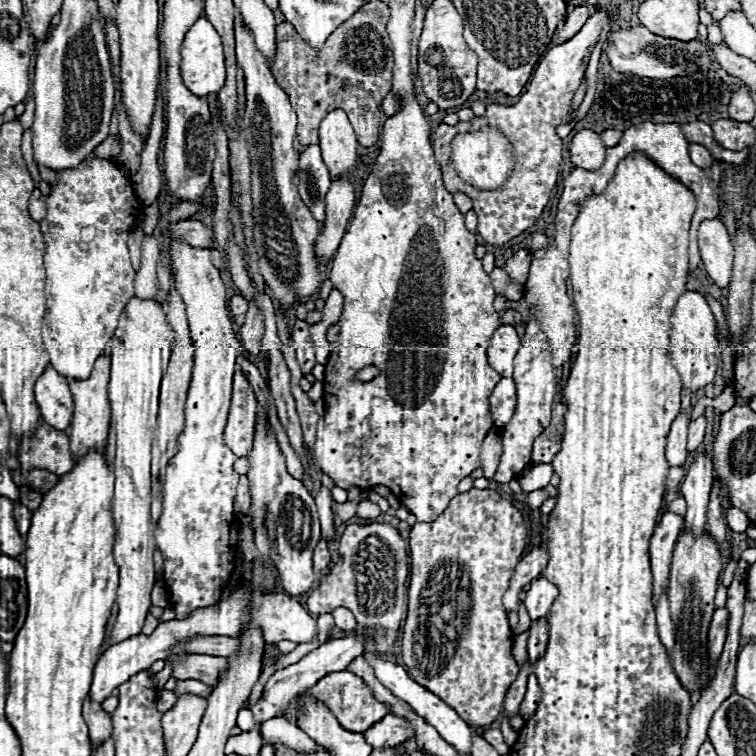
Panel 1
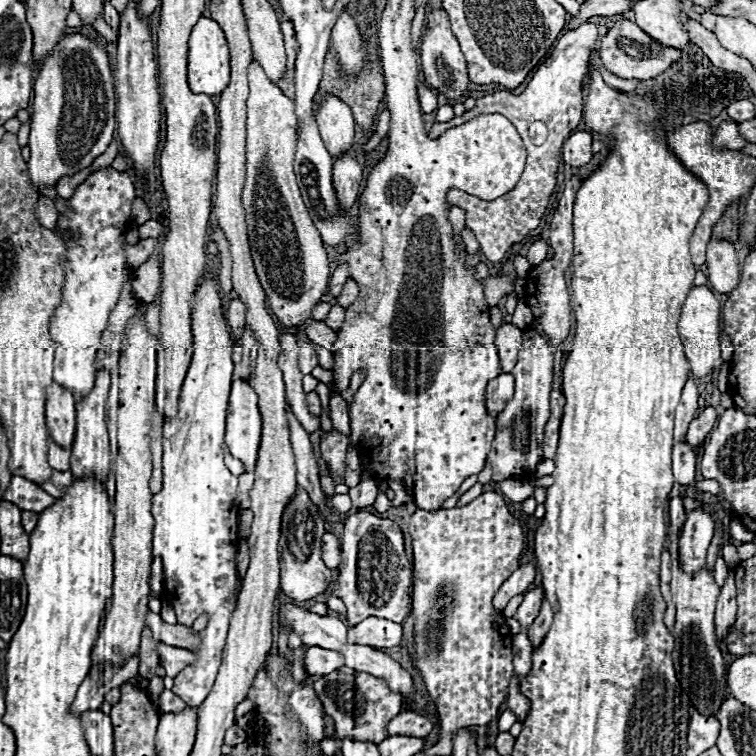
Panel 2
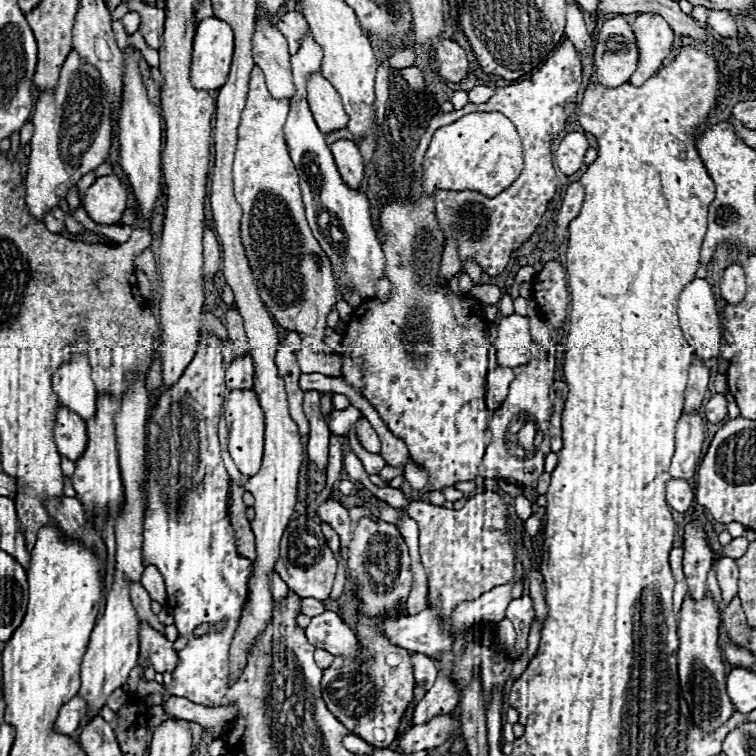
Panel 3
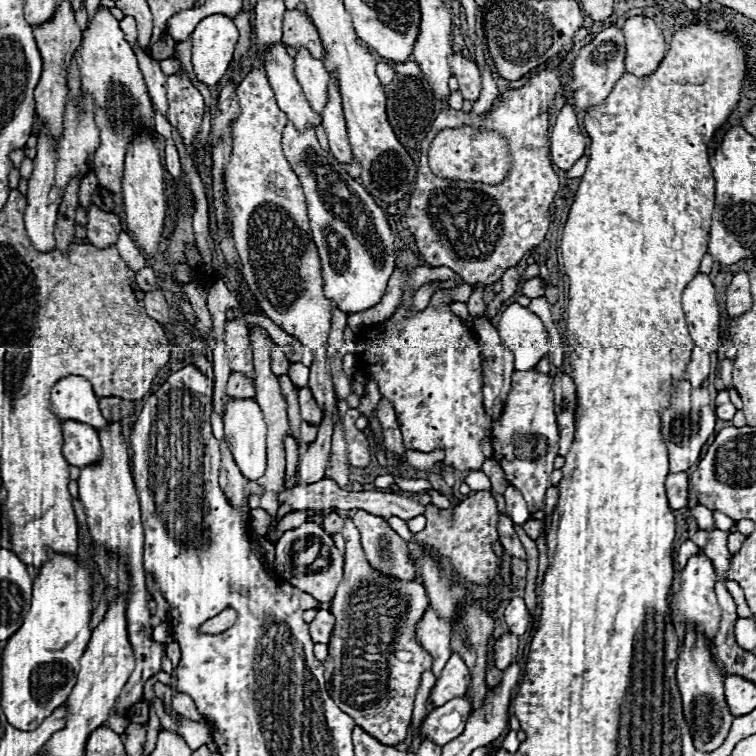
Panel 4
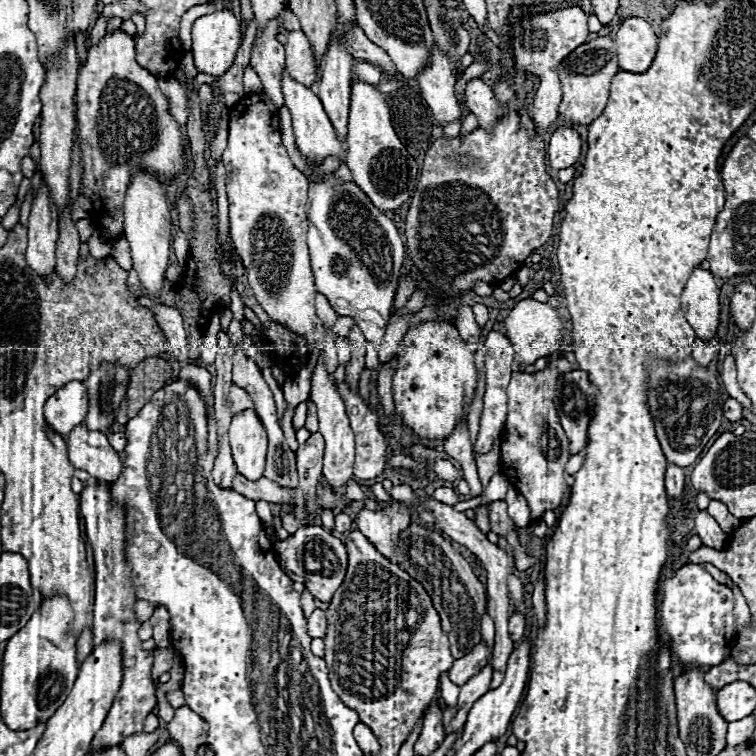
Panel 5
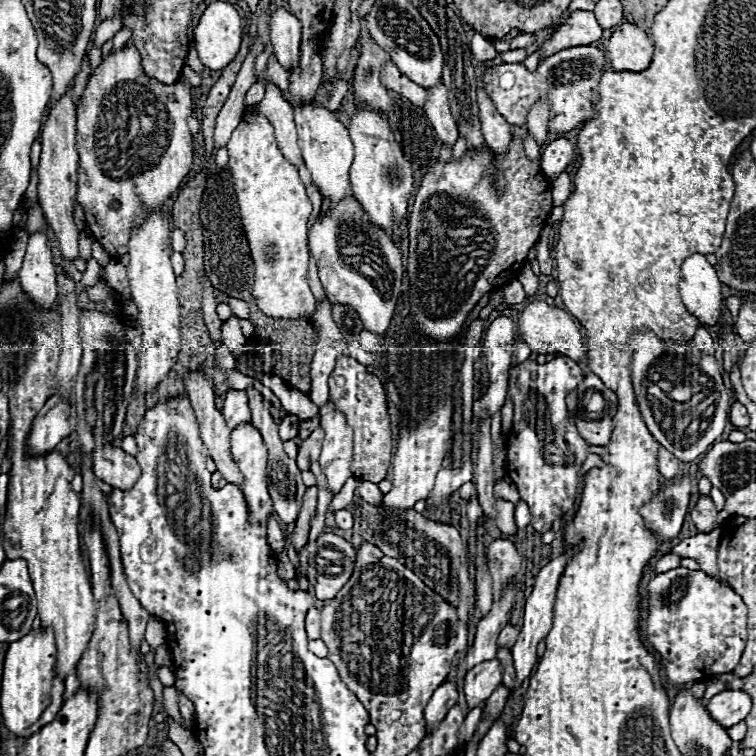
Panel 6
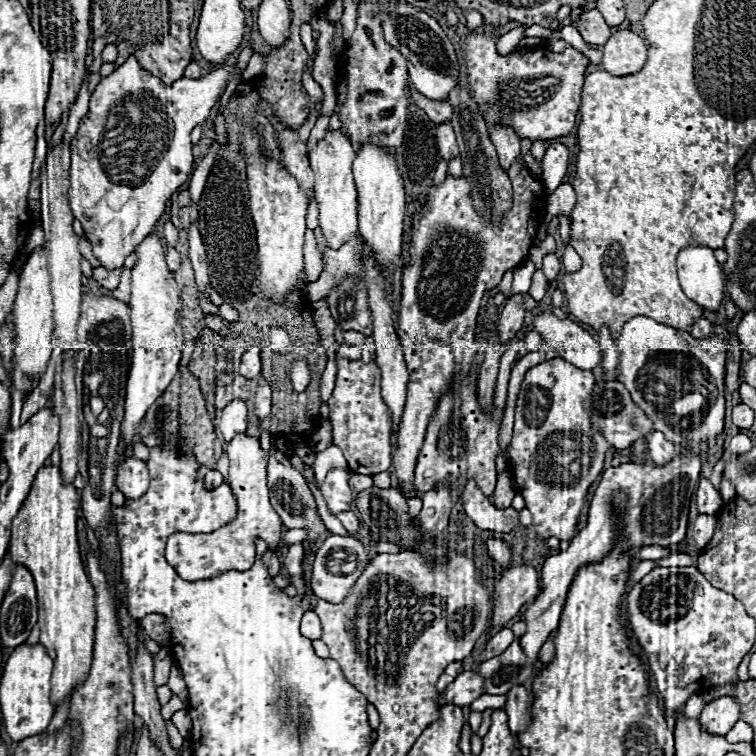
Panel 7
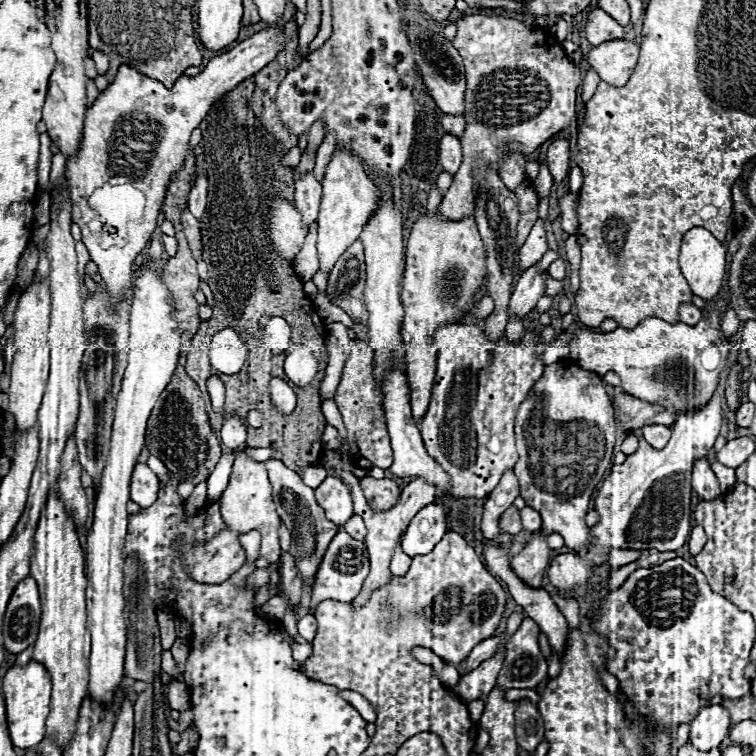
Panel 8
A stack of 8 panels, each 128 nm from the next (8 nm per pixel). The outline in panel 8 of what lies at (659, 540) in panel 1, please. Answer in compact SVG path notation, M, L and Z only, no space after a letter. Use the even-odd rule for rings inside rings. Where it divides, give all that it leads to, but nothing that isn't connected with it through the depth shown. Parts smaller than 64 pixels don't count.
M650 424L642 428L642 434L646 438L646 442L654 448L664 448L670 440L670 428L664 424Z

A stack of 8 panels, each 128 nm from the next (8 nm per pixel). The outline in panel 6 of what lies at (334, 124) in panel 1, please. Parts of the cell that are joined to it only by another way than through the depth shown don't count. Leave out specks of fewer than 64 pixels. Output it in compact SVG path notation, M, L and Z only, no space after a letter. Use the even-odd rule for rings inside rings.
M278 6L270 14L270 42L274 48L274 56L288 72L298 62L300 38L302 38L300 22L284 6Z

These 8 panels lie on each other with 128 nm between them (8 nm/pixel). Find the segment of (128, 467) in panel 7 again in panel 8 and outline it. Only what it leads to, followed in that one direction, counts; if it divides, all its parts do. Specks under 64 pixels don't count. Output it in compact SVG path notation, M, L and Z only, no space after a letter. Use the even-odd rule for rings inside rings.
M136 464L134 474L132 474L132 484L130 484L132 500L134 500L138 506L148 508L150 504L156 502L158 490L160 490L158 476L156 476L146 464Z

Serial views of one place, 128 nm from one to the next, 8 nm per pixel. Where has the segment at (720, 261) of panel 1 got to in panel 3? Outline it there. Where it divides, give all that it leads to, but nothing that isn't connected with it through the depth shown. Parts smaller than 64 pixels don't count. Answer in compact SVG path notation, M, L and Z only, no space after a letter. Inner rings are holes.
M732 264L726 268L722 282L720 282L720 294L728 304L740 304L746 296L746 280L740 266Z

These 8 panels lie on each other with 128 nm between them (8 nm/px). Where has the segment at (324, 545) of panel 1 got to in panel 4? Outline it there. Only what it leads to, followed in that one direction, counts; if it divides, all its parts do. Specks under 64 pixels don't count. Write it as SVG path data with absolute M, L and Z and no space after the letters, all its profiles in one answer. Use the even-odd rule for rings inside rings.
M332 512L332 514L328 514L326 518L324 518L324 524L322 524L322 528L328 532L328 534L338 534L338 532L342 532L342 528L344 528L344 518L342 516L338 516L336 512Z

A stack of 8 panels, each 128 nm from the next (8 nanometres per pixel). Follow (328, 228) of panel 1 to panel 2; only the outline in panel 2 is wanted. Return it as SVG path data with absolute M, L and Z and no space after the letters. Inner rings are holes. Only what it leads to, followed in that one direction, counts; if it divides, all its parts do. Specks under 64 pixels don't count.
M348 150L334 158L334 188L338 202L344 210L350 210L358 198L362 182L362 164L356 160L354 152Z

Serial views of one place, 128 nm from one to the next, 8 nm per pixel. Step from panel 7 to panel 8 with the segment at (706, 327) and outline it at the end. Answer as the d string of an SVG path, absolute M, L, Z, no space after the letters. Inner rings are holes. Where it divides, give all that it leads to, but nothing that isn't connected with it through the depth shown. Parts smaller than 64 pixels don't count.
M682 304L678 314L680 314L680 322L684 324L698 324L698 320L702 318L702 310L696 308L694 304Z

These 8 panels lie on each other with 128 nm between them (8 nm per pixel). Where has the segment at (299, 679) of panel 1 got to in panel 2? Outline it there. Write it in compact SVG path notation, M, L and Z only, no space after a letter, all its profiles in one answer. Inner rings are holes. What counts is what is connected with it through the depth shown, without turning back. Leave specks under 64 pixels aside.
M366 618L348 630L348 640L374 648L396 648L402 642L402 626L384 618ZM312 646L306 650L304 662L306 662L308 674L312 674L312 676L326 676L326 674L334 672L336 668L344 666L344 660L338 652L330 652L330 650L324 650L318 646Z

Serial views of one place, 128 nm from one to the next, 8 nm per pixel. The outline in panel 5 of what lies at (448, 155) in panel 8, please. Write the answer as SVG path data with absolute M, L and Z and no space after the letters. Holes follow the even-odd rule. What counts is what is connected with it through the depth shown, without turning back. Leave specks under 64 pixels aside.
M438 46L434 48L432 60L426 66L426 70L418 76L418 82L420 82L422 98L426 100L428 108L432 110L436 122L442 128L462 118L462 110L454 96L456 80L452 78L450 60L438 50Z

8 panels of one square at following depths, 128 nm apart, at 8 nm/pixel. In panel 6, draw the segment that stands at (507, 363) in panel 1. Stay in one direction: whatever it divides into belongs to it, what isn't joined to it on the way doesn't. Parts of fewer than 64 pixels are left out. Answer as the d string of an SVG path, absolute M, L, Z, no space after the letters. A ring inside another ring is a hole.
M544 300L532 302L532 304L528 304L524 308L524 312L520 312L520 318L518 318L518 334L538 354L568 356L568 358L572 358L576 362L586 360L586 344L584 344L584 338L582 338L578 326L572 322L572 318L564 310L552 308Z

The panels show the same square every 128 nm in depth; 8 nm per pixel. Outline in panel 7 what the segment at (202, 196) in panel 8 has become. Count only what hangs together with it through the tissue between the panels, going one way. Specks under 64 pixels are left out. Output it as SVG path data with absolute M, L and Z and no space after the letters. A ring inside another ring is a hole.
M214 142L212 144L212 148L210 148L210 152L208 152L208 156L198 164L198 168L194 170L194 174L192 174L192 178L190 178L190 198L192 198L192 202L200 202L200 196L202 196L202 190L204 190L204 186L206 186L206 178L208 178L208 172L210 172L210 168L212 168L212 162L214 162L214 152L218 150L218 144Z

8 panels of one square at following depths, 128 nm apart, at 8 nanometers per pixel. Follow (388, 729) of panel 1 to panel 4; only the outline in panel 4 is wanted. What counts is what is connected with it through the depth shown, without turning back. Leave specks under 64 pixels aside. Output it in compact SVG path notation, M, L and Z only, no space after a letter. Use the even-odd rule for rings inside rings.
M450 656L448 664L442 670L440 680L436 682L436 686L430 692L432 704L442 706L442 704L446 704L446 700L466 694L470 682L472 682L472 676L470 676L470 670L464 664L464 660L460 656Z

